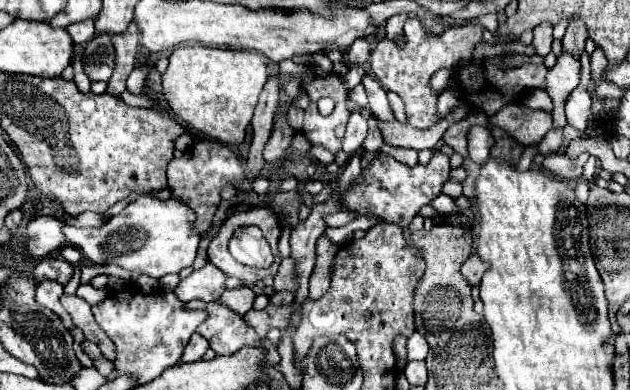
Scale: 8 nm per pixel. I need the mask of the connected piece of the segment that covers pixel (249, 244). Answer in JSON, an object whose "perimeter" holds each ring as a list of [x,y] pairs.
{"perimeter":[[[248,226],[236,232],[229,241],[228,249],[240,264],[254,268],[268,268],[272,264],[272,252],[257,226]]]}

